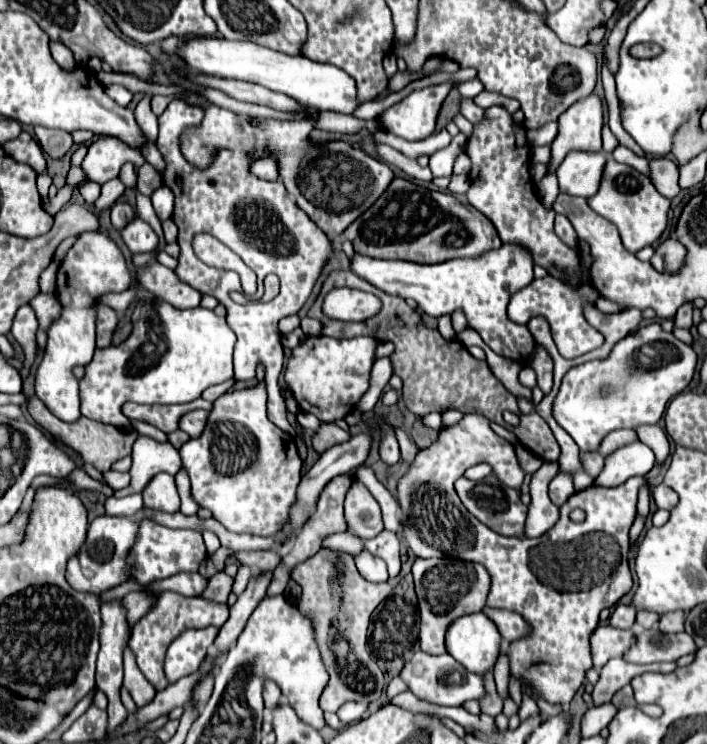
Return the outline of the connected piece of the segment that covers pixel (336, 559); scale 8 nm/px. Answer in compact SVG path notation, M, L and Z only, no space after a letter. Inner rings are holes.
M319 549L313 557L297 563L291 571L291 579L303 589L299 607L305 613L313 613L317 623L317 643L323 653L325 667L329 671L329 683L321 695L321 709L335 713L347 701L375 701L383 695L385 679L375 659L367 649L367 629L375 607L389 597L389 583L365 581L355 563L353 555L331 553Z

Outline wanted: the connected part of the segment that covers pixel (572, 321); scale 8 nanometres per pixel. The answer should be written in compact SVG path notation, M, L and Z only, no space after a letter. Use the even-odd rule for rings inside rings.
M543 277L543 279L533 279L529 283L529 287L517 291L513 297L511 297L511 303L509 303L509 319L515 321L515 323L521 323L521 325L527 325L527 321L531 317L537 317L537 315L543 315L551 325L555 325L555 331L559 329L559 339L565 339L565 343L559 343L559 347L565 349L565 355L567 357L577 357L577 355L585 355L597 347L603 345L603 335L597 333L585 319L583 315L583 309L585 309L585 303L591 303L591 301L597 301L597 291L593 287L589 287L589 283L583 283L579 285L577 289L559 281L557 277Z

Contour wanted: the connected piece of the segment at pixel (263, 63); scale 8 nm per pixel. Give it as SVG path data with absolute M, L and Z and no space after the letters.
M195 37L179 49L179 55L197 73L257 83L257 85L263 85L271 91L285 93L305 105L313 105L321 111L335 111L335 113L353 115L361 105L357 99L357 85L355 85L353 77L349 77L345 71L337 69L335 65L323 65L323 63L311 61L303 55L289 57L285 53L265 49L255 43L225 41L221 37Z

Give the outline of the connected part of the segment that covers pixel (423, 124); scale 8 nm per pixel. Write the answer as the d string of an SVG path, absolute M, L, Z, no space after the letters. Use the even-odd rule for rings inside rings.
M451 83L413 91L401 103L381 113L379 117L381 127L407 141L421 141L429 137L435 129L439 107L447 97L449 89L451 89Z

